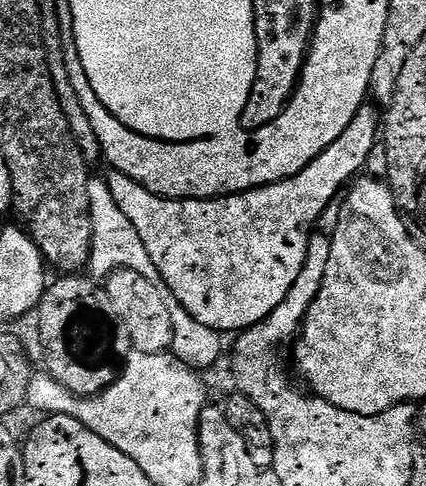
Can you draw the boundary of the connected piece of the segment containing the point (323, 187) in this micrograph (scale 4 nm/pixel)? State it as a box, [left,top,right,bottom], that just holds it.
[105,108,381,334]

